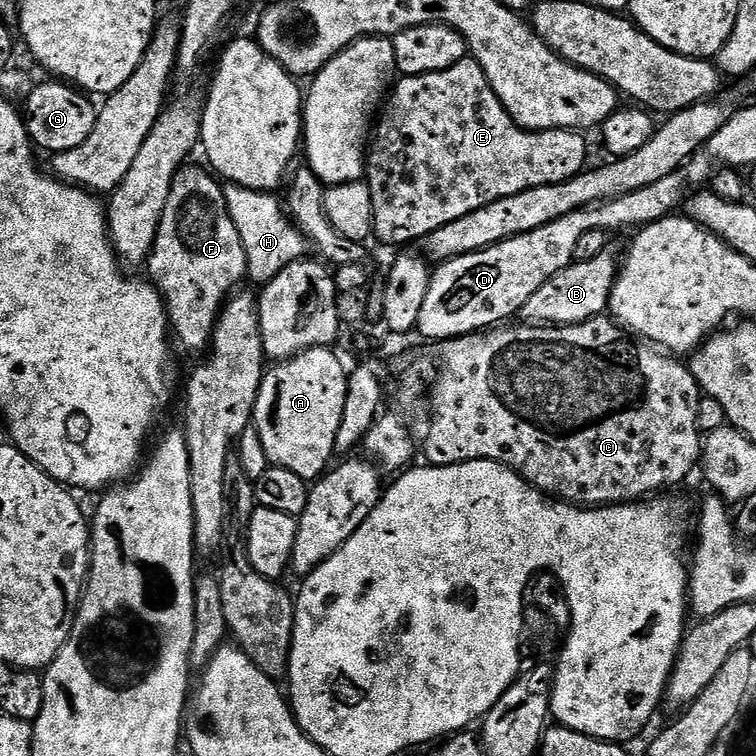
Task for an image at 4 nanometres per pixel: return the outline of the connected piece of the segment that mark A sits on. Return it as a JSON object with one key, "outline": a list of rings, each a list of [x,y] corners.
{"outline":[[[331,347],[311,348],[298,354],[293,360],[277,363],[273,372],[272,369],[265,371],[256,399],[254,427],[262,438],[262,444],[266,446],[269,461],[277,468],[294,470],[294,474],[309,482],[319,480],[329,471],[333,463],[332,456],[336,452],[338,428],[342,426],[342,414],[346,410],[349,373],[346,368],[344,372],[343,362],[332,351]]]}

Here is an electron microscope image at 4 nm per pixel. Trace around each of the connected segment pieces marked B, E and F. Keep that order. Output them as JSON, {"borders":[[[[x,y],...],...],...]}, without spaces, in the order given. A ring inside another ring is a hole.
{"borders":[[[[611,251],[603,252],[598,258],[573,262],[550,278],[523,304],[519,319],[536,326],[559,326],[561,324],[581,324],[595,316],[603,316],[612,303],[612,287],[616,285],[618,260]]],[[[471,58],[462,59],[454,66],[450,66],[441,72],[431,72],[425,76],[404,76],[397,79],[386,103],[383,105],[382,115],[375,125],[374,139],[371,141],[368,154],[366,183],[372,191],[372,205],[374,206],[372,231],[375,239],[380,239],[384,244],[404,244],[400,246],[408,246],[411,245],[408,244],[411,240],[423,241],[434,230],[438,230],[474,210],[490,206],[502,198],[522,194],[522,190],[530,190],[534,186],[546,186],[554,182],[573,180],[579,172],[585,171],[586,163],[584,164],[584,159],[588,156],[588,144],[580,136],[583,135],[579,131],[566,128],[548,128],[545,132],[533,132],[527,128],[521,128],[513,120],[511,114],[504,109],[498,94],[494,94],[494,90],[484,73],[484,68],[478,61]]],[[[185,166],[176,173],[172,193],[160,223],[160,234],[146,268],[152,271],[151,279],[166,301],[170,328],[175,339],[177,336],[192,352],[200,352],[204,347],[207,349],[216,333],[220,313],[233,293],[239,289],[236,287],[248,276],[248,259],[242,246],[242,238],[238,234],[238,226],[234,226],[234,218],[230,218],[221,181],[211,171],[203,172],[200,168]]]]}

